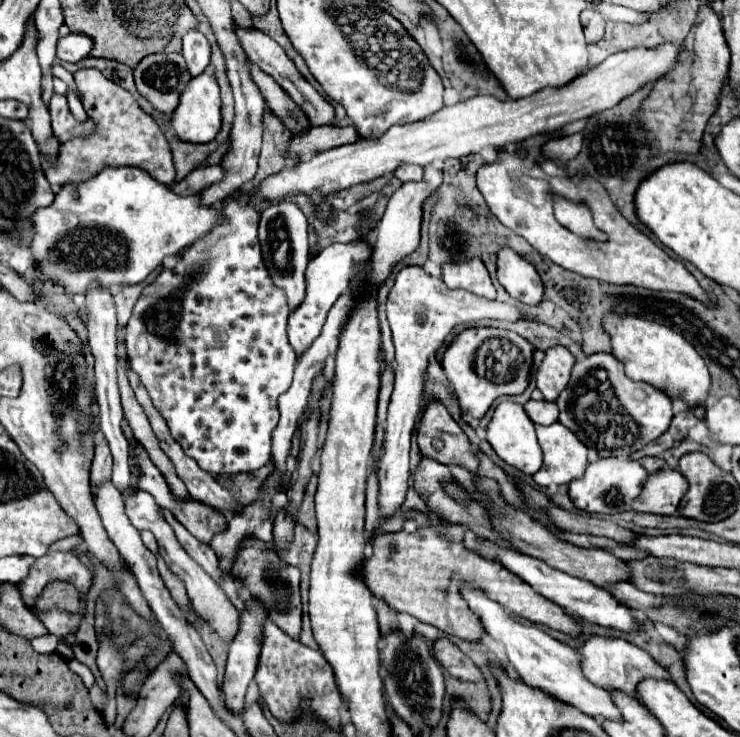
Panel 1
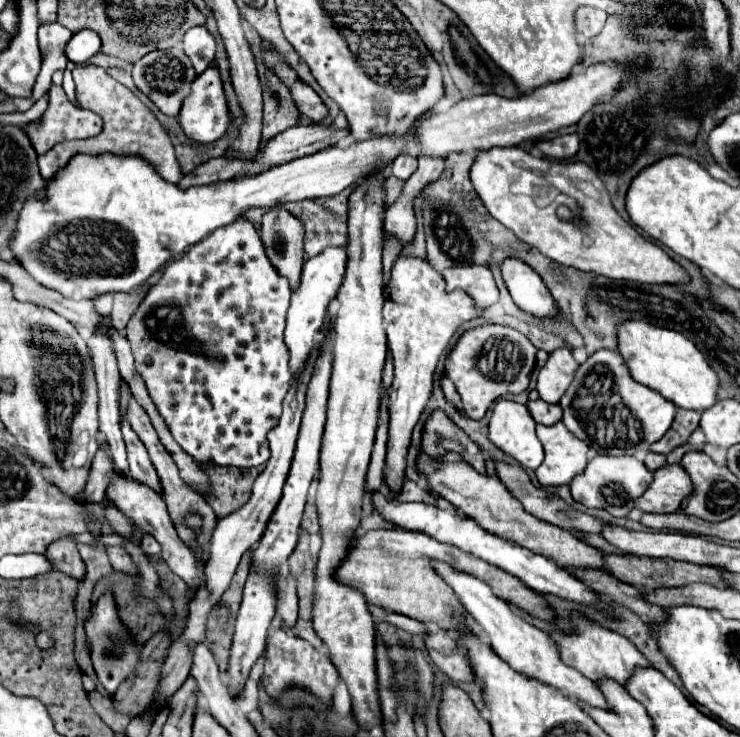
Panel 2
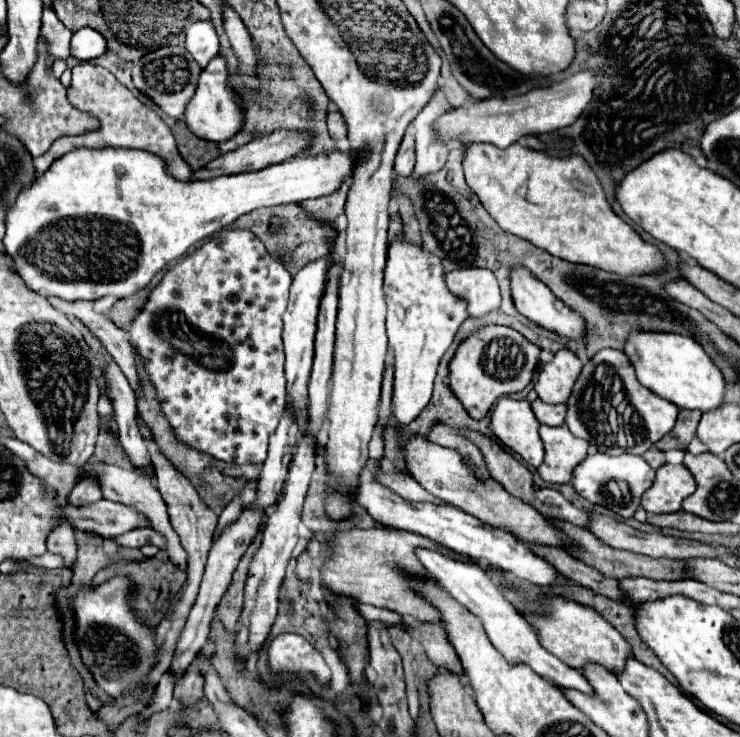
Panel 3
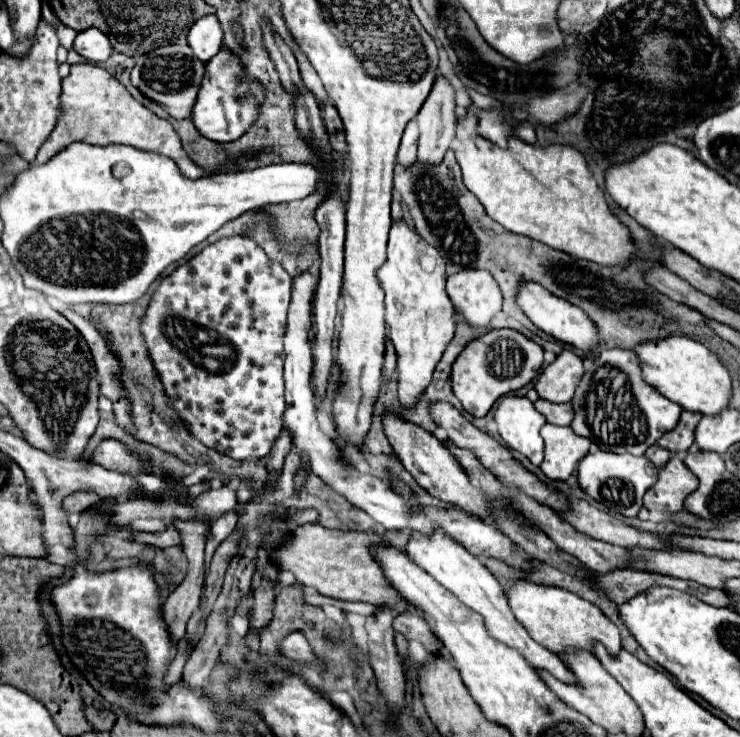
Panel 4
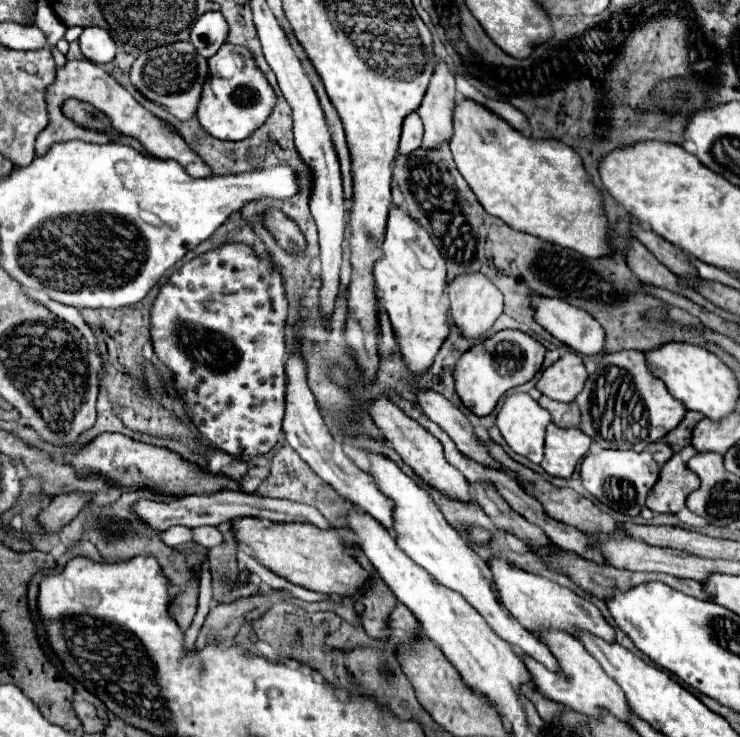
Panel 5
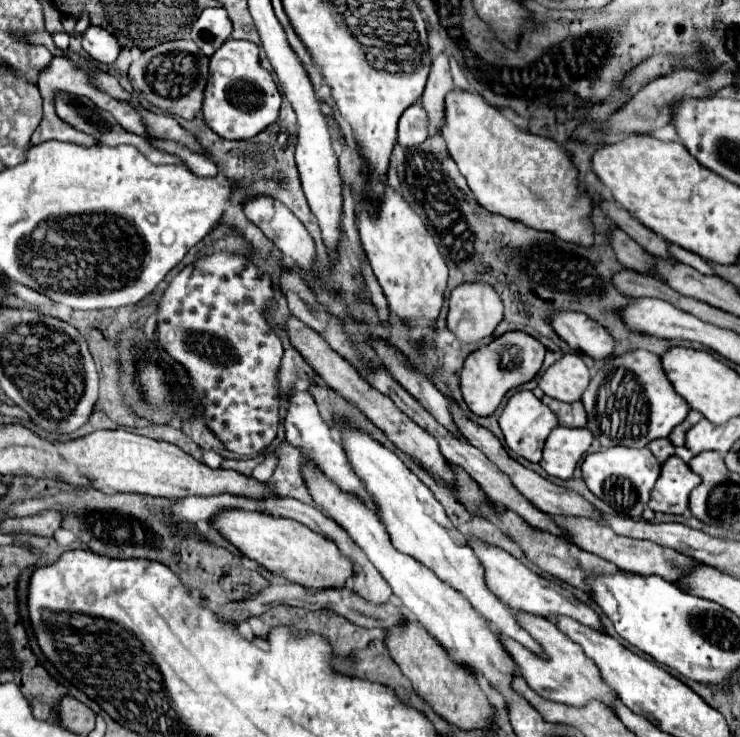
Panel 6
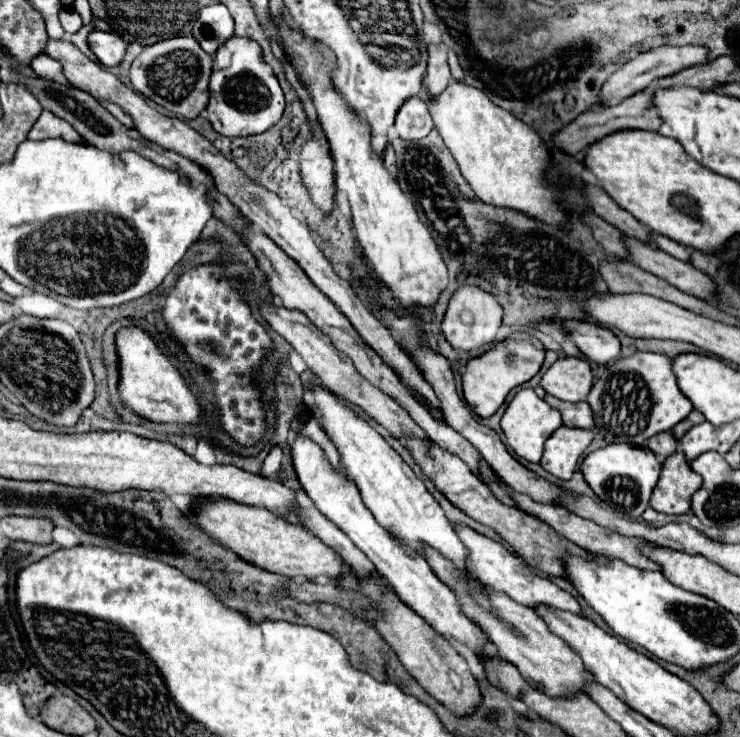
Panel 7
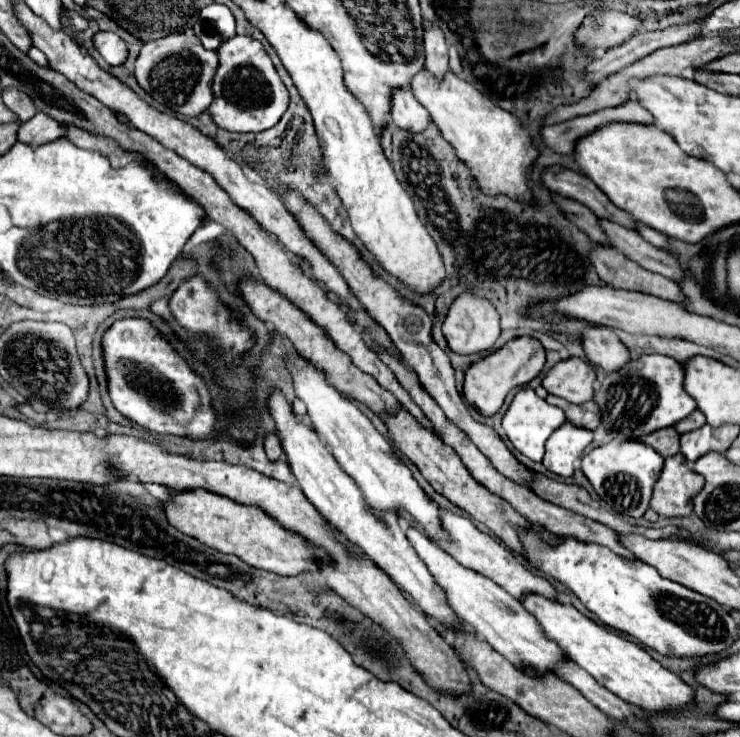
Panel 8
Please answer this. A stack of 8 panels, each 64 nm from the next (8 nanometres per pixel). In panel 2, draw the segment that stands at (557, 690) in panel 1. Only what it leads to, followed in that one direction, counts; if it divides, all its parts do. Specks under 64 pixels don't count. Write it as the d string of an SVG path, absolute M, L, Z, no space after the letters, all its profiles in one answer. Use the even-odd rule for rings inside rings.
M432 560L432 568L436 570L436 574L454 590L456 598L460 600L460 604L466 608L466 612L482 626L482 630L488 634L492 648L496 650L496 654L508 662L510 668L520 670L522 674L528 674L530 678L536 678L544 684L550 684L554 688L558 688L562 694L582 700L590 706L598 706L598 708L606 708L604 696L598 690L598 686L584 678L584 674L580 674L578 670L564 666L564 662L560 660L560 654L556 654L556 646L550 640L550 636L546 632L542 632L540 628L528 624L526 620L522 620L518 614L512 612L510 604L502 598L496 598L496 594L492 594L492 588L488 586L488 582L468 574L468 572L458 572L456 568L452 568L448 562L440 562L440 560Z

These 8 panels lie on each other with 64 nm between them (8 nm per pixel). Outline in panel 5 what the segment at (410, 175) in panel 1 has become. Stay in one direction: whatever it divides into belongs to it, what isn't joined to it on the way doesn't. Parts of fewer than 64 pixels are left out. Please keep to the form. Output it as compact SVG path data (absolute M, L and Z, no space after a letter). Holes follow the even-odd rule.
M418 112L408 114L402 124L402 136L400 136L400 154L412 154L420 146L420 138L424 136L424 124L420 122Z

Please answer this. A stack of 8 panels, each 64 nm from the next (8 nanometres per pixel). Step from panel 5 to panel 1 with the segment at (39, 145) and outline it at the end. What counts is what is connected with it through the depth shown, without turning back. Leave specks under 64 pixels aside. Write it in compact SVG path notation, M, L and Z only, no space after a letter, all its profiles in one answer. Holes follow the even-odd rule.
M82 68L74 72L74 82L78 86L82 104L90 106L90 116L98 122L98 130L86 138L76 138L60 144L60 154L56 156L56 162L52 162L52 166L42 160L44 174L52 188L56 190L68 180L90 178L104 164L146 168L156 180L174 184L176 174L168 142L156 120L140 108L134 96L122 86L116 86L116 82L112 82L110 78L104 78L104 74L100 74L100 70L96 68Z

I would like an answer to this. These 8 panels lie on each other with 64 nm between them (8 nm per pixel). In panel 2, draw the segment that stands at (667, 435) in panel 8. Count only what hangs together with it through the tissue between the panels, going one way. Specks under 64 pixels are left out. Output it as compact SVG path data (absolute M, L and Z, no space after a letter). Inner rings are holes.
M648 452L648 454L644 456L644 464L654 472L656 468L662 468L662 466L666 464L666 456L662 456L662 454L654 454L654 452Z

